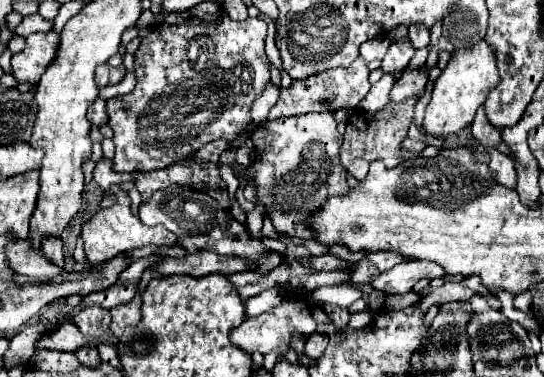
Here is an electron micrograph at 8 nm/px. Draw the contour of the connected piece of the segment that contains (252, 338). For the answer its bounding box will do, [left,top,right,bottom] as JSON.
[230,297,316,357]

